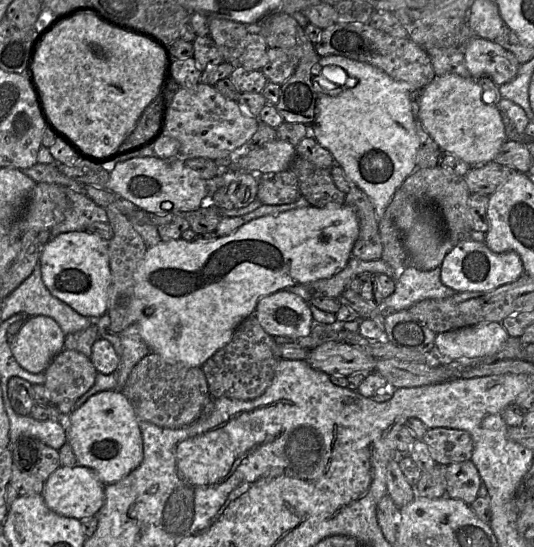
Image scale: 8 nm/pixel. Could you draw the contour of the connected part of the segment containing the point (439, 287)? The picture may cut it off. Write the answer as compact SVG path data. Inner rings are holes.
M409 264L396 281L394 292L379 305L380 313L388 315L407 310L415 303L425 299L443 299L456 292L443 285L440 268L423 271Z

